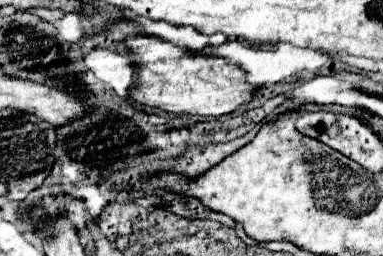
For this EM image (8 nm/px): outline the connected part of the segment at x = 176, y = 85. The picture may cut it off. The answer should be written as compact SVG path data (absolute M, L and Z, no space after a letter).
M131 35L125 37L125 43L133 51L133 61L139 67L139 81L129 91L129 97L143 105L159 107L175 115L187 113L217 117L235 111L241 103L247 103L253 97L255 87L245 83L243 69L229 65L221 57L191 53L159 37Z

